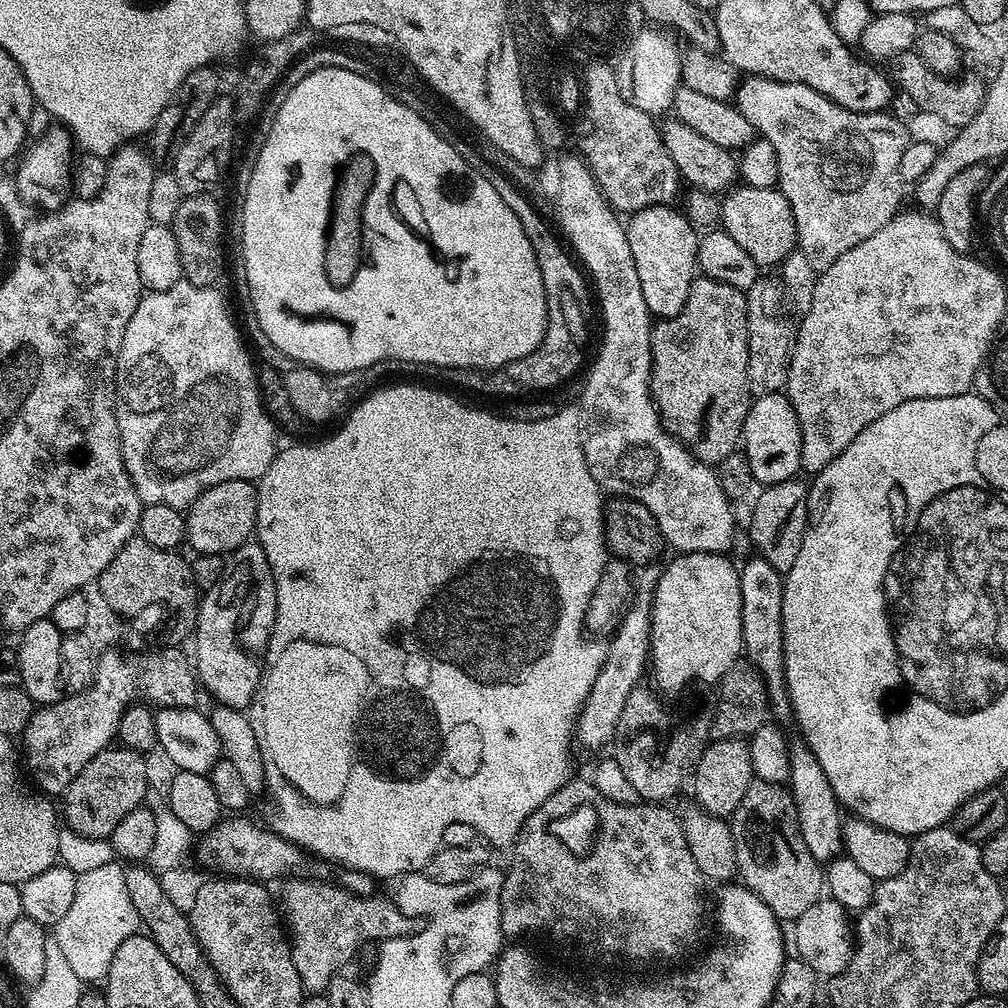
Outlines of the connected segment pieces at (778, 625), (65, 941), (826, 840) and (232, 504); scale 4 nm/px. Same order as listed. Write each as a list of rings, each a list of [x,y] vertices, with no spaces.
[[[753,555],[739,569],[740,589],[742,590],[742,638],[743,655],[747,663],[753,664],[766,686],[768,710],[776,722],[791,721],[792,703],[788,697],[786,674],[784,673],[784,639],[782,638],[782,594],[784,576],[766,558]]]
[[[113,860],[106,866],[79,873],[73,901],[66,915],[55,925],[54,933],[61,949],[83,983],[103,981],[122,942],[139,931],[140,921],[126,888],[124,871],[123,865]]]
[[[803,738],[789,739],[788,753],[790,778],[786,787],[791,792],[794,806],[798,810],[798,830],[802,830],[802,842],[806,842],[806,850],[810,850],[816,860],[835,860],[844,852],[844,820],[842,815],[840,816],[842,805],[830,786],[830,778],[826,778],[818,758],[814,758],[810,746]]]
[[[235,480],[234,482],[218,482],[218,486],[210,486],[193,504],[189,504],[184,518],[184,538],[187,547],[193,548],[193,553],[205,556],[227,557],[243,544],[249,543],[250,537],[256,531],[256,515],[258,514],[258,498],[256,484],[251,480]]]

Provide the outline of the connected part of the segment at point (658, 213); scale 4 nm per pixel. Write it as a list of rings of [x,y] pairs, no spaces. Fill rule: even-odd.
[[[666,204],[633,212],[629,220],[632,221],[627,221],[626,227],[630,254],[634,254],[634,270],[638,270],[638,282],[642,282],[642,298],[646,298],[648,311],[656,318],[676,316],[682,306],[686,306],[690,286],[698,275],[697,229],[685,218],[683,211]]]

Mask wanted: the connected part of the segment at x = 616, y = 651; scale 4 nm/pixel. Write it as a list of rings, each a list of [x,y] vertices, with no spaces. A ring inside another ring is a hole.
[[[655,560],[639,565],[635,571],[632,604],[607,641],[604,662],[595,676],[594,686],[588,689],[587,700],[576,720],[574,738],[579,747],[581,745],[594,750],[613,741],[626,698],[639,685],[642,672],[646,670],[651,653],[653,594],[656,592],[656,586],[664,569],[663,565],[659,564],[660,562]]]

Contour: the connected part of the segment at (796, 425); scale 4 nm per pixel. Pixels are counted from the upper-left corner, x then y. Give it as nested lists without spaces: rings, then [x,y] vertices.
[[[783,391],[755,397],[749,404],[742,433],[742,453],[749,460],[755,483],[760,486],[786,482],[801,471],[802,430],[798,414]]]

